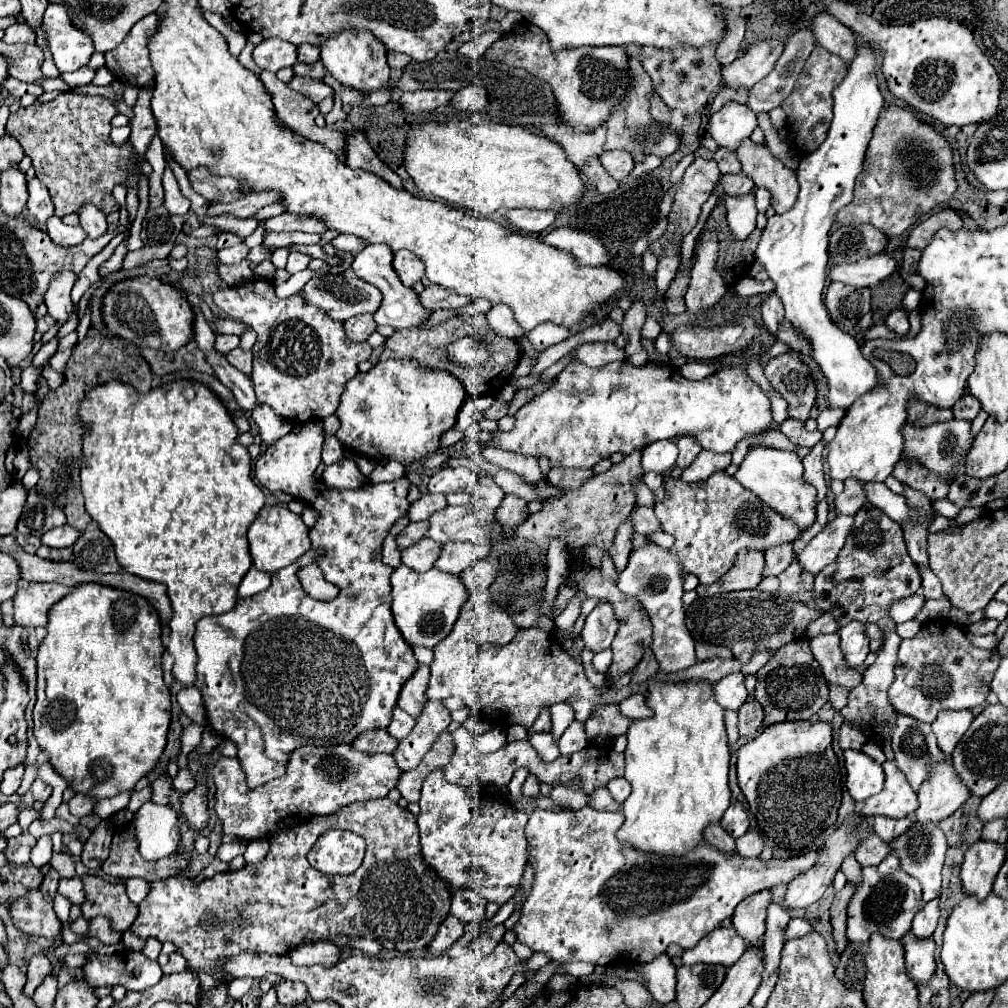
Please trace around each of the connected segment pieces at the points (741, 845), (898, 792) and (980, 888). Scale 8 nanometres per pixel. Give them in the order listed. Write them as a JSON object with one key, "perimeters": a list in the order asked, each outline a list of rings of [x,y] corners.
{"perimeters":[[[[749,830],[747,834],[743,834],[741,838],[735,840],[737,844],[737,854],[741,856],[759,856],[763,850],[763,837],[759,831]]],[[[883,762],[883,770],[885,770],[885,786],[879,794],[865,800],[861,814],[887,818],[911,816],[917,810],[915,790],[911,790],[905,774],[895,766],[895,762]]],[[[983,840],[967,850],[961,866],[961,882],[967,896],[985,900],[991,894],[993,880],[1005,860],[1005,850],[1007,846],[997,846]]]]}

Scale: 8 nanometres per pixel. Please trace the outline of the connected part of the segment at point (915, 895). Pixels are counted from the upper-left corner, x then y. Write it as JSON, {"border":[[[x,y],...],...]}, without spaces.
{"border":[[[863,868],[861,884],[855,888],[855,894],[847,906],[847,938],[853,942],[867,942],[873,932],[883,934],[885,938],[901,940],[921,910],[921,884],[917,878],[909,876],[903,868],[897,868],[893,874],[883,876],[879,870]]]}

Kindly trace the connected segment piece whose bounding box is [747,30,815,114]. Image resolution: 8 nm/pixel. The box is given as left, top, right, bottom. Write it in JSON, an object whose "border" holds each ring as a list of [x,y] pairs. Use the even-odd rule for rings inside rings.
{"border":[[[797,30],[783,54],[779,56],[779,60],[775,62],[775,68],[771,70],[769,76],[765,76],[761,82],[757,82],[751,90],[749,90],[749,102],[747,106],[755,112],[769,112],[773,108],[777,108],[795,88],[797,76],[805,64],[805,60],[809,58],[811,50],[815,46],[815,38],[811,34],[811,30]]]}

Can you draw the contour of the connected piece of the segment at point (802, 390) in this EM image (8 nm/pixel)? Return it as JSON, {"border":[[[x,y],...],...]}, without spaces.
{"border":[[[783,354],[769,360],[765,376],[771,382],[771,388],[787,400],[789,416],[805,422],[815,402],[815,382],[811,382],[809,368],[795,354]]]}

